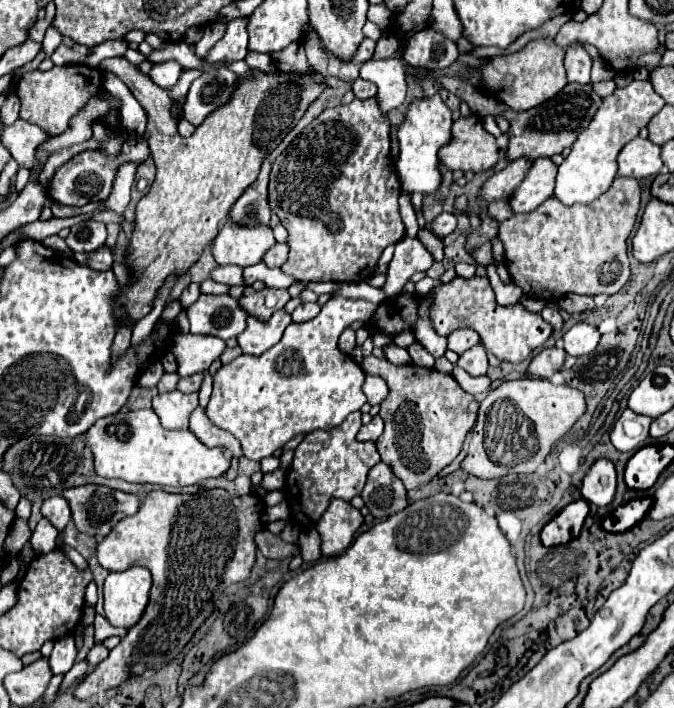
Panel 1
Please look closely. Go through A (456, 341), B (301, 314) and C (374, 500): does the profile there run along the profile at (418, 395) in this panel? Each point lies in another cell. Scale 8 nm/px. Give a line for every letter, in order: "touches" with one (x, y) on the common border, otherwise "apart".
A: apart
B: apart
C: touches (395, 476)

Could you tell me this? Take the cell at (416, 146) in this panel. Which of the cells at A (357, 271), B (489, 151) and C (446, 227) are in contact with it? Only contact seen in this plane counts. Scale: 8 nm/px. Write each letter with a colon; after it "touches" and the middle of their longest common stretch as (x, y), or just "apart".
A: touches (397, 174)
B: touches (446, 143)
C: apart

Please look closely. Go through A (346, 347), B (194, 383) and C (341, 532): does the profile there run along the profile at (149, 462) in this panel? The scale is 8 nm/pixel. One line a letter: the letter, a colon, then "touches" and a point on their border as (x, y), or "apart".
A: apart
B: apart
C: apart

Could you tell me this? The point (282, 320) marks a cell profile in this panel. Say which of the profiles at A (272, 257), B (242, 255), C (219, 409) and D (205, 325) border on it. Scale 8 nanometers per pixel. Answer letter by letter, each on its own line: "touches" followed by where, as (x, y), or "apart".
A: apart
B: apart
C: touches (271, 346)
D: touches (245, 328)

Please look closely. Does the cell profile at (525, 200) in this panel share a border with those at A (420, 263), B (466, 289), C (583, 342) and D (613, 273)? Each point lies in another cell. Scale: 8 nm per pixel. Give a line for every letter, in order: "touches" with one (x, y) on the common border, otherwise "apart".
A: apart
B: apart
C: apart
D: touches (535, 208)

